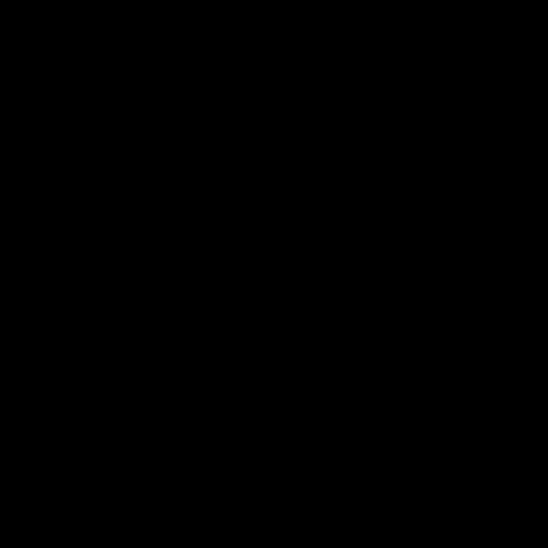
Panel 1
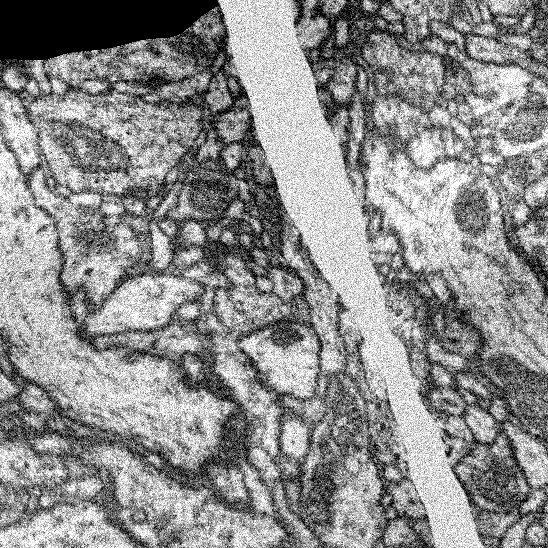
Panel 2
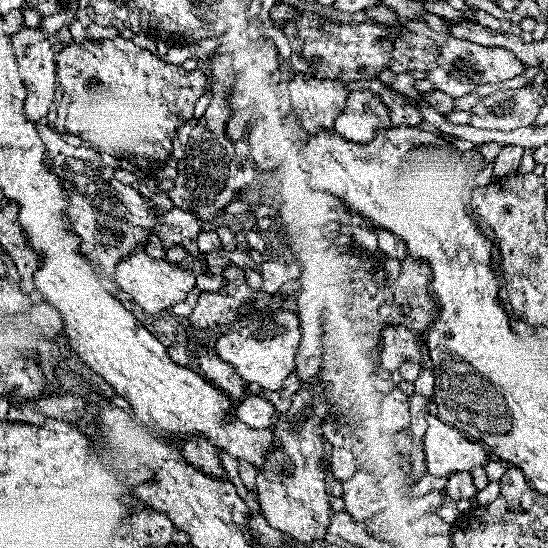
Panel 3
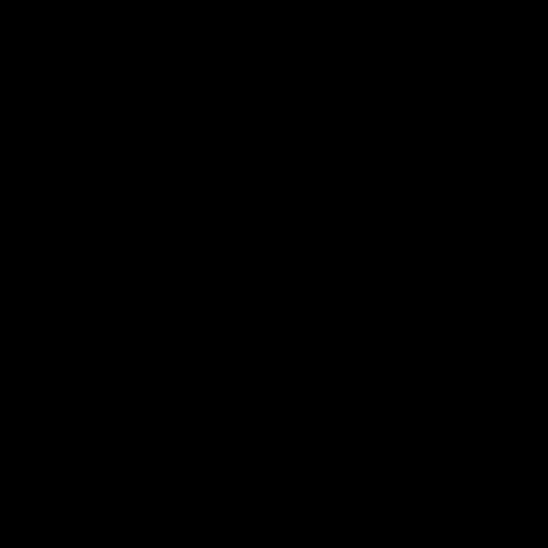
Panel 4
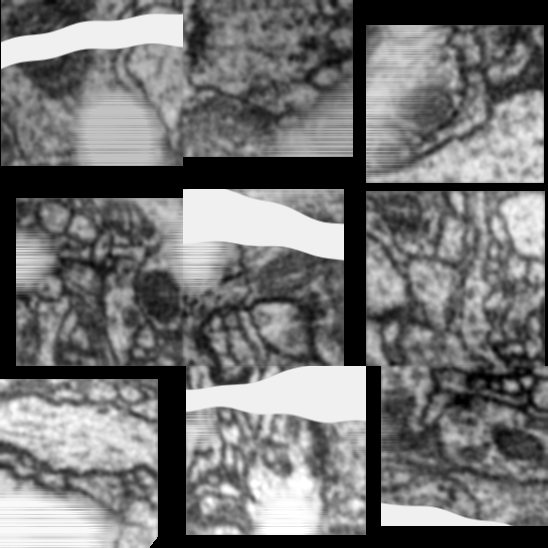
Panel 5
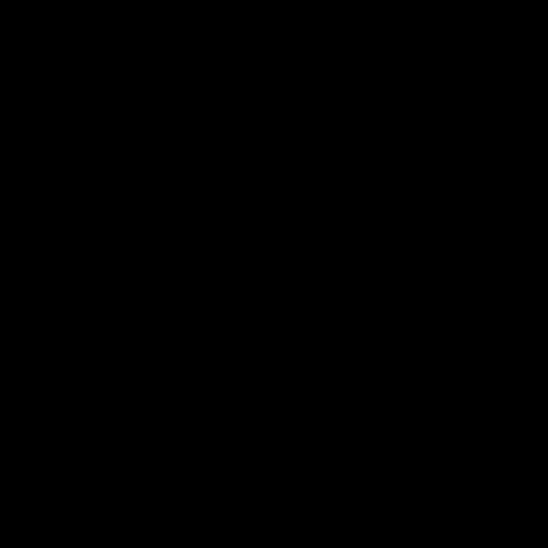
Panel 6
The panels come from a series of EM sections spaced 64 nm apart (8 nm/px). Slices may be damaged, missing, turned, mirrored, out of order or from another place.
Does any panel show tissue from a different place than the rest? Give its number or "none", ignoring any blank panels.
none

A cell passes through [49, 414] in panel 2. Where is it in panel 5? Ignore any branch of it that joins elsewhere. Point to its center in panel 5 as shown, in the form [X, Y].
[471, 45]

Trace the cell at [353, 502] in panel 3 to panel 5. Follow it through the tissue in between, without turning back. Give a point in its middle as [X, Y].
[431, 282]

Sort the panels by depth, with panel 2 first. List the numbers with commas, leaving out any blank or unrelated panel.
2, 3, 5

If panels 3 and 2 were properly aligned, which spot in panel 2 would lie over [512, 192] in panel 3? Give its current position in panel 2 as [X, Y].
[547, 222]

